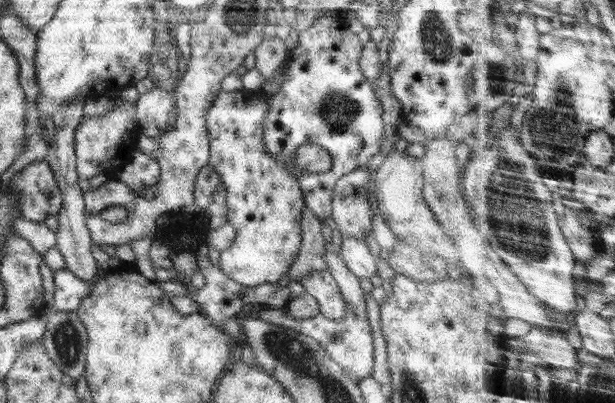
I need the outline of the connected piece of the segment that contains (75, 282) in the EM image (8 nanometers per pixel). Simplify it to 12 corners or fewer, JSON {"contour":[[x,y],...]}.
{"contour":[[54,272],[54,311],[75,312],[96,283]]}

